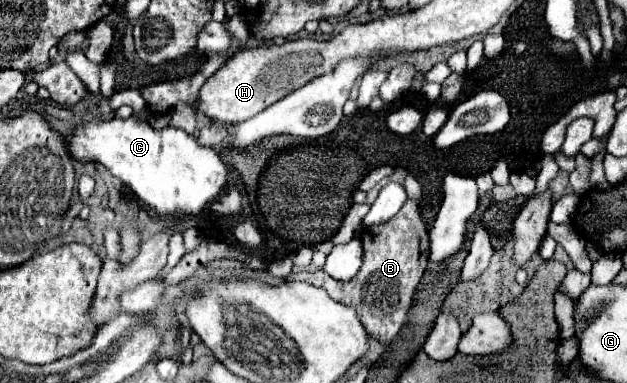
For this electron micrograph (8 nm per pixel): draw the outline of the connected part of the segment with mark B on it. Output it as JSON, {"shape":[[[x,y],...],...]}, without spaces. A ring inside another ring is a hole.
{"shape":[[[407,200],[403,208],[397,212],[397,216],[393,216],[385,224],[365,228],[361,234],[361,244],[363,244],[363,264],[349,282],[337,282],[329,278],[323,270],[317,274],[293,272],[283,282],[303,280],[327,290],[331,298],[355,308],[359,320],[365,324],[365,328],[373,338],[381,340],[383,344],[391,344],[393,338],[403,328],[403,324],[407,322],[415,290],[421,282],[429,258],[427,226],[423,222],[419,202]]]}

